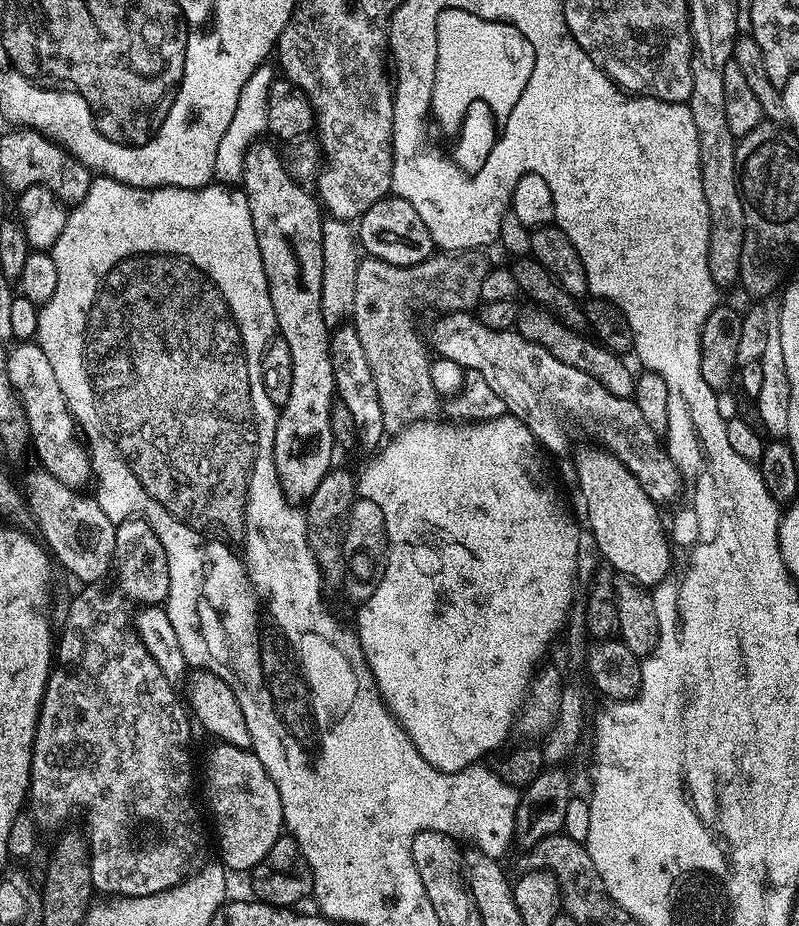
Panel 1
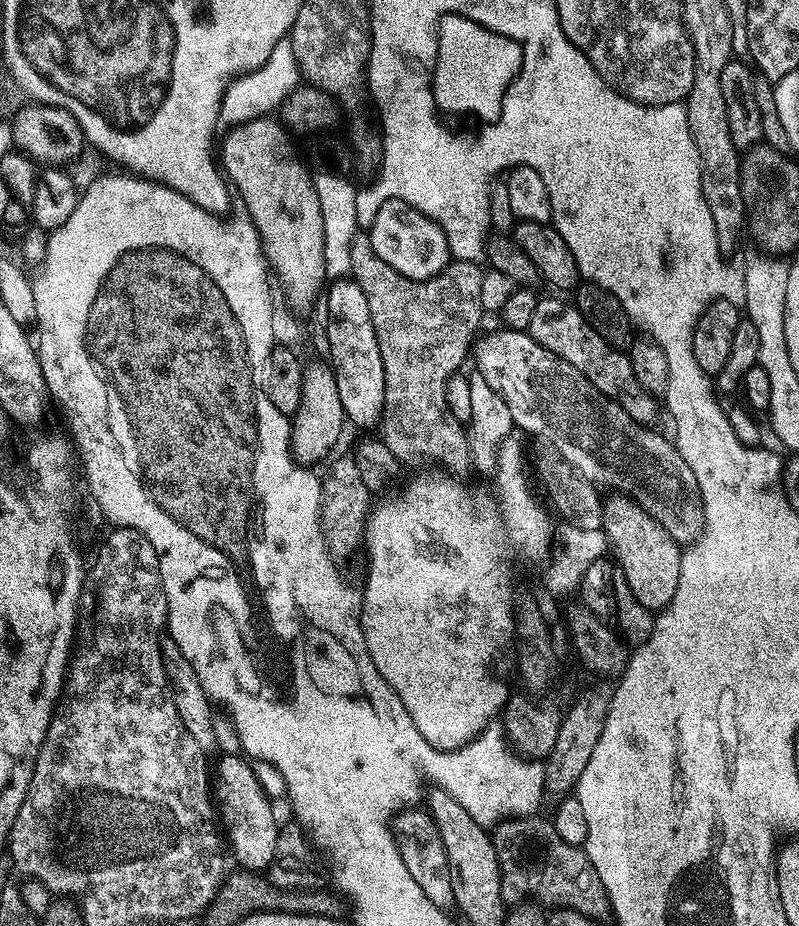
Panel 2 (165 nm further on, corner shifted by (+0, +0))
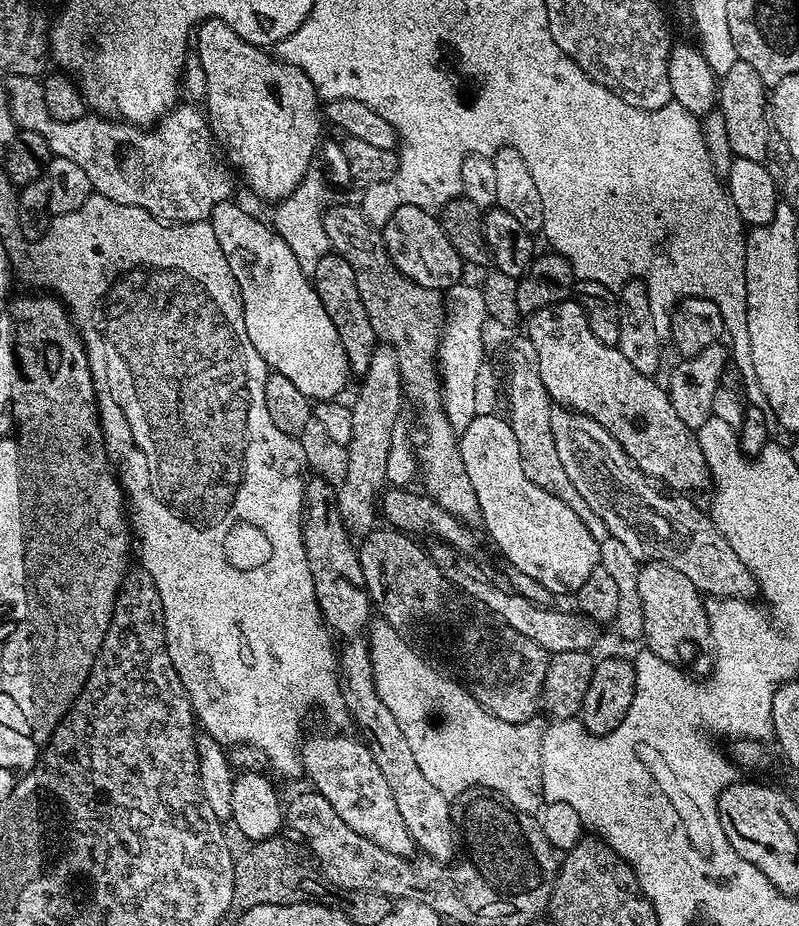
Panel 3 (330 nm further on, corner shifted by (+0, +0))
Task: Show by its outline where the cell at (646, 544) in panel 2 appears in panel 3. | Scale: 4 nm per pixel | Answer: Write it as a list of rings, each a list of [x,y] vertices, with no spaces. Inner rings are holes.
[[[648,560],[640,564],[638,595],[642,600],[642,614],[645,615],[643,639],[648,642],[647,647],[666,662],[677,666],[688,666],[696,656],[696,643],[699,640],[707,641],[710,636],[705,597],[694,586],[694,582],[690,582],[690,578],[682,574],[682,570],[674,570],[674,566],[661,560]]]

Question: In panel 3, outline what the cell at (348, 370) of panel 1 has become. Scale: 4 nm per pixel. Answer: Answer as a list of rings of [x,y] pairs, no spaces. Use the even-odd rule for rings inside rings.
[[[328,251],[318,262],[310,279],[318,298],[322,298],[322,306],[326,306],[326,314],[330,314],[330,322],[334,322],[334,330],[338,330],[342,338],[342,350],[346,350],[351,375],[362,378],[366,374],[366,366],[370,366],[370,357],[374,354],[378,341],[374,326],[370,326],[370,314],[366,314],[366,306],[362,306],[362,298],[358,295],[354,269],[350,267],[350,262],[346,262],[346,258],[342,258],[337,252]]]

